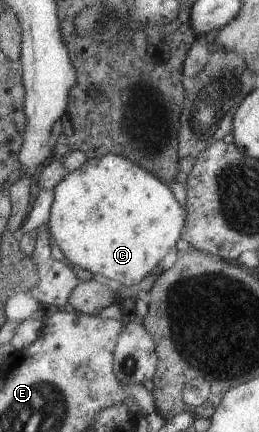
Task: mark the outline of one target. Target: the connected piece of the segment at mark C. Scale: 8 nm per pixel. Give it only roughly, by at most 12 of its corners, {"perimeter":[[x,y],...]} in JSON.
{"perimeter":[[118,154],[56,186],[68,262],[121,287],[177,253],[171,186]]}

